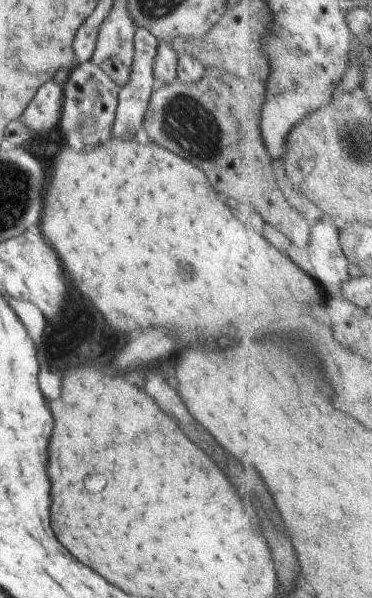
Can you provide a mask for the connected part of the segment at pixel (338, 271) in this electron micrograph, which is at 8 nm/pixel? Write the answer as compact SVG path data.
M323 217L312 226L310 259L322 283L343 285L352 279L350 259L340 246L340 231L331 218Z

